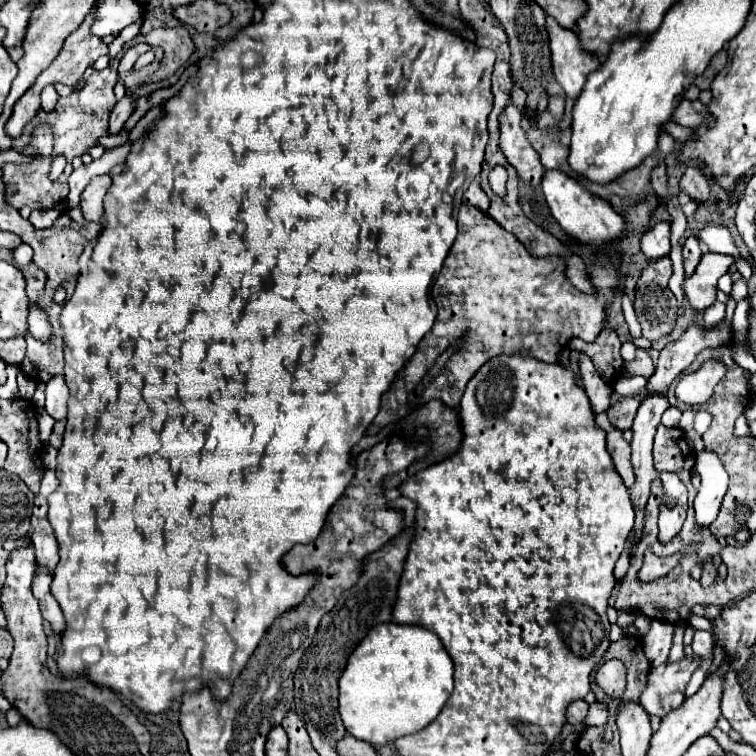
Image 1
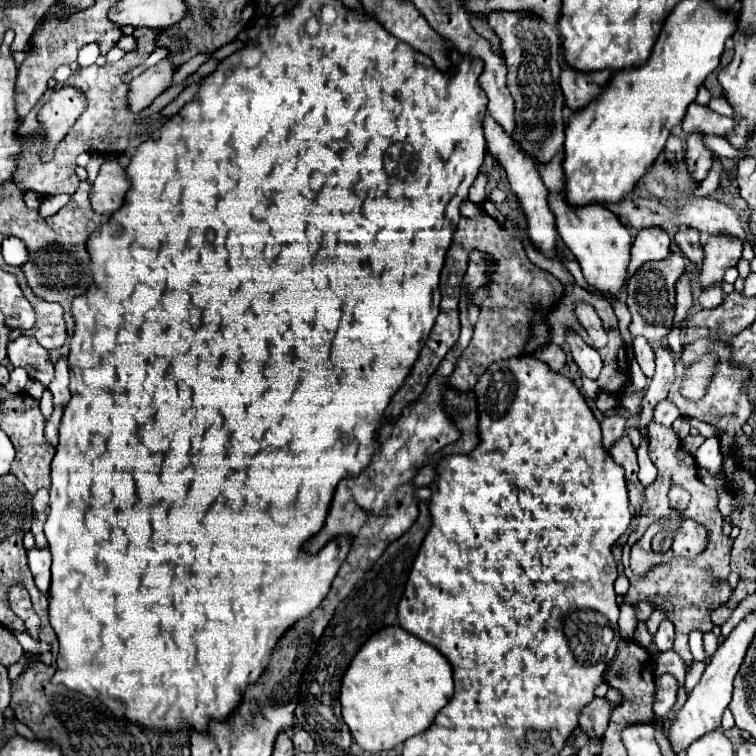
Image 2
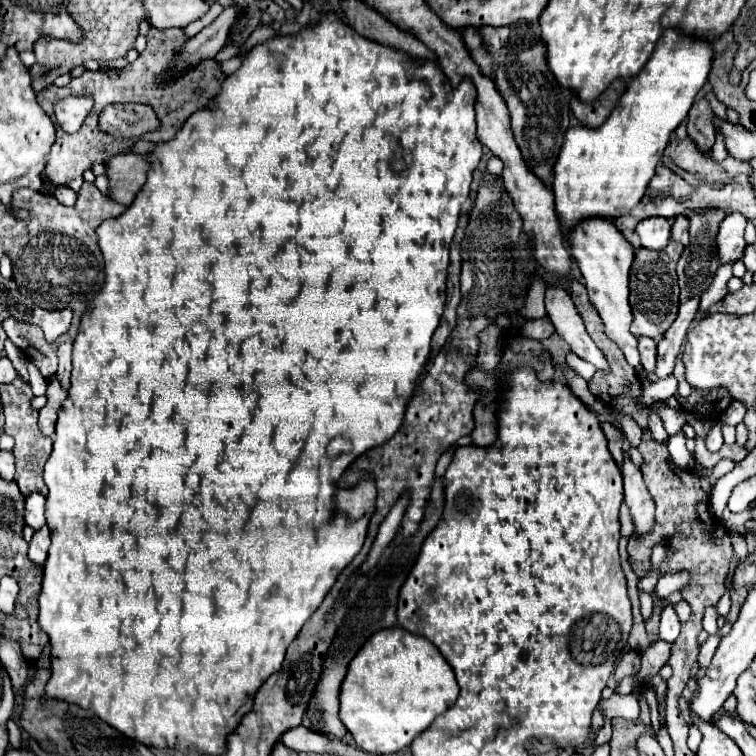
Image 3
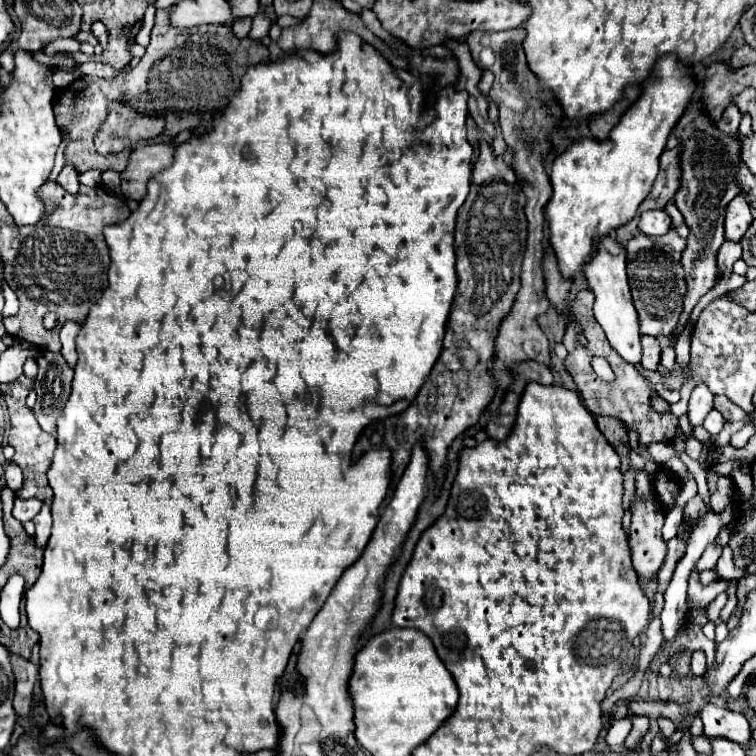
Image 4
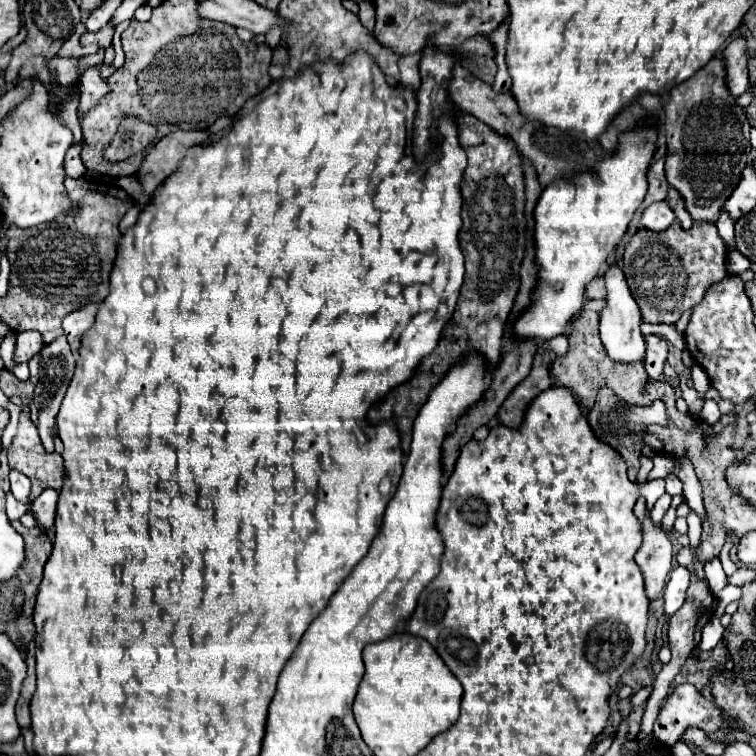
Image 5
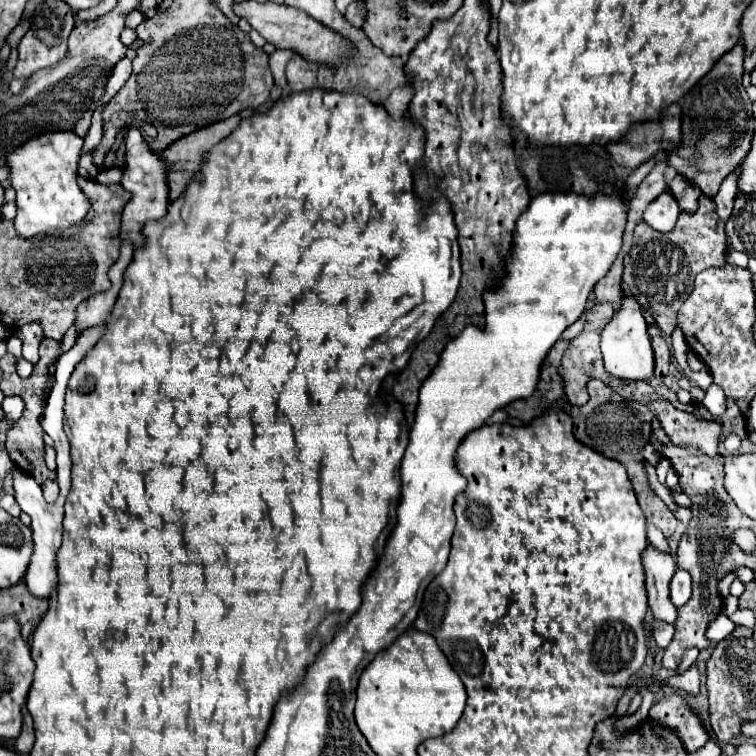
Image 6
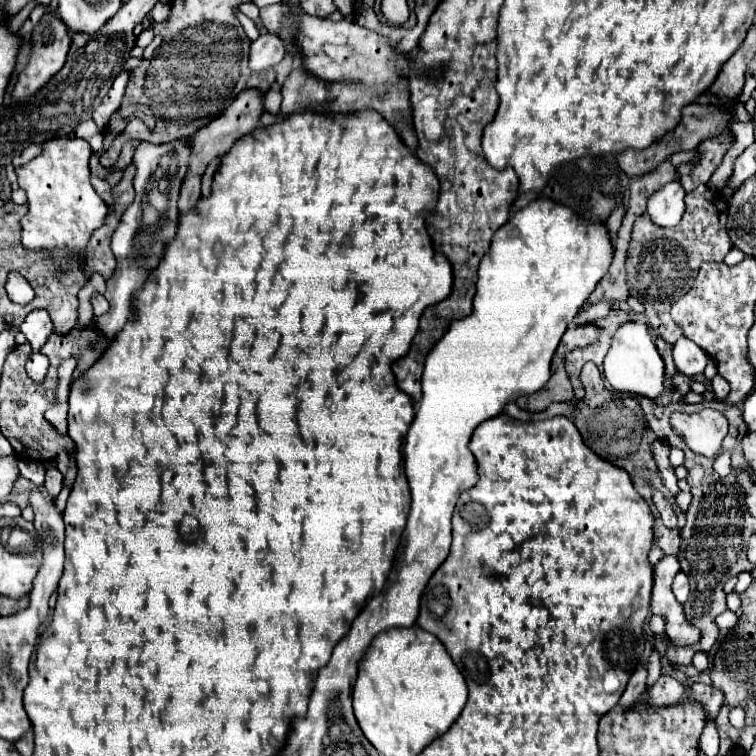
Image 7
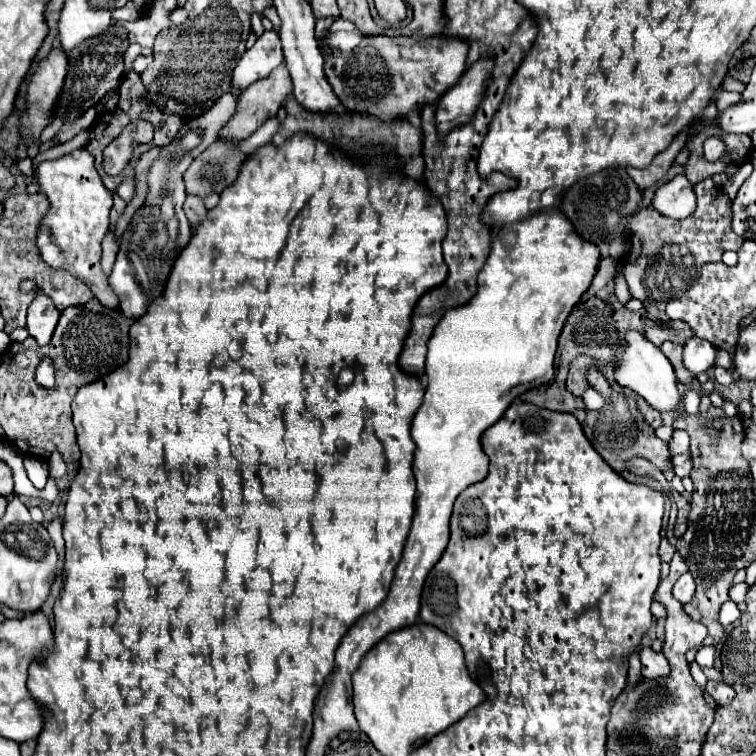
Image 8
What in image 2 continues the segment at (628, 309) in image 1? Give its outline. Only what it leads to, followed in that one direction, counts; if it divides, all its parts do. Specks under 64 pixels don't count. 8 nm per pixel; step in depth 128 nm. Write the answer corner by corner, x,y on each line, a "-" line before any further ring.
660,226
638,230
634,244
632,244
632,262
628,266
623,288
625,289
636,268
640,268
644,262
650,262
650,260
662,260
668,254
670,254
670,238
666,233
660,232

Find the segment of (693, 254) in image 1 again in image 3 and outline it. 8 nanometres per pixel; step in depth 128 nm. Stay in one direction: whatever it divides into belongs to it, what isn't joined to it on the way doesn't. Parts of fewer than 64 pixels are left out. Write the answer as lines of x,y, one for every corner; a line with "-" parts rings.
676,216
672,224
672,238
688,246
688,220
684,216

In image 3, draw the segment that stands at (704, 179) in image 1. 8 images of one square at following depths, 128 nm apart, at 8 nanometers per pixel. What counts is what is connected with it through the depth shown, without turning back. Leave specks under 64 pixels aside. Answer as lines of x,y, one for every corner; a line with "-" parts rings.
704,96
694,102
688,114
688,134
704,152
714,144
714,112

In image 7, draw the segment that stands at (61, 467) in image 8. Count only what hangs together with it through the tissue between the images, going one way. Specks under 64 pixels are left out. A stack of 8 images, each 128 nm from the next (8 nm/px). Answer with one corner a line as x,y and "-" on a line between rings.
48,466
44,486
48,488
50,496
58,496
60,494
60,488
62,488
62,472
56,466

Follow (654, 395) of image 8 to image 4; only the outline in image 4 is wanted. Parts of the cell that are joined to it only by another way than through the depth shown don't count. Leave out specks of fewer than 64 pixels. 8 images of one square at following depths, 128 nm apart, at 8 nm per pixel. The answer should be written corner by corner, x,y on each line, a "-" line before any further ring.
606,238
600,242
600,250
596,258
586,266
584,270
586,280
596,296
594,302
594,318
602,326
608,342
612,348
628,362
638,364
642,358
642,346
640,346
640,332
638,332
638,312
632,304
628,276
626,276
626,254
624,248
616,244
616,240

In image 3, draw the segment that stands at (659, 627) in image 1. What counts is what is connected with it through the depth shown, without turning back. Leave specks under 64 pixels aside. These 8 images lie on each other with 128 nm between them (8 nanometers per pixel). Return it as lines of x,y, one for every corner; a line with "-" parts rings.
668,604
662,610
662,620
660,620
660,638
666,642
674,642
680,634
680,618
674,610
672,604

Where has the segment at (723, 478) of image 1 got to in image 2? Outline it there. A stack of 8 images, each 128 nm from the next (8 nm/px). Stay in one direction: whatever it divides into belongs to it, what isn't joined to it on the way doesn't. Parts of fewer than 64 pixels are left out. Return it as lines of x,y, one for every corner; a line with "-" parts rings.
716,436
706,438
704,444
698,448
698,452
694,454
696,462
704,468
708,468
712,474
716,474
722,466
722,452
720,452
720,442

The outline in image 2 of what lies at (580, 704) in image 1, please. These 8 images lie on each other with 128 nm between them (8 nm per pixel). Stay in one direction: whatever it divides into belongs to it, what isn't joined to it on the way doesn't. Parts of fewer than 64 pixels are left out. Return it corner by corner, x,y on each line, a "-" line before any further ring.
594,698
580,716
580,728
588,732
590,738
600,738
616,708
618,704
612,704
606,698

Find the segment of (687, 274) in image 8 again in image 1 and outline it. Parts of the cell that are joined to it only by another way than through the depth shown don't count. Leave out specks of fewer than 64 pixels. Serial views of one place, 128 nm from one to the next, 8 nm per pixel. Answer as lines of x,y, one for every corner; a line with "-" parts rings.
668,256
656,260
656,262
650,262
638,282
636,282
636,296
634,296
634,310
636,310
636,316
638,316
638,322
642,326
642,338
650,340
650,342
656,342
660,340
662,336
670,334
676,326
676,310
678,310
678,304
676,304
676,298
674,294
670,292
668,288
668,280
672,276
672,260

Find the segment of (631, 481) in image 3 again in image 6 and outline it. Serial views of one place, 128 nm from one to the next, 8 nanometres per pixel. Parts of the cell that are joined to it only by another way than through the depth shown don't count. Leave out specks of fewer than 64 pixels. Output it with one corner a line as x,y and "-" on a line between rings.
648,546
644,550
644,570
646,570
646,590
648,590
648,606
654,618
674,624
678,618
678,608
670,602
670,580
676,572
676,560
670,554
658,552

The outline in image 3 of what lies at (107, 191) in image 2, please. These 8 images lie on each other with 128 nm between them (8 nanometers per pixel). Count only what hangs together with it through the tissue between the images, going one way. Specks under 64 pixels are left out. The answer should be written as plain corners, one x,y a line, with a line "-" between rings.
126,150
114,156
106,164
106,172
112,188
110,198
124,206
130,206
136,194
142,190
150,168
152,168
152,162
146,158
146,154
136,154
132,150

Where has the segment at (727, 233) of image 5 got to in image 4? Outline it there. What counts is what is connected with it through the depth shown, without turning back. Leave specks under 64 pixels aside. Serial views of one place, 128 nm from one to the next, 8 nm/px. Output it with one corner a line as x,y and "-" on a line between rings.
726,240
722,244
722,248
718,250
718,268
722,272
730,272
732,270
732,264
740,258
742,254
742,248
738,242
732,242
732,240

